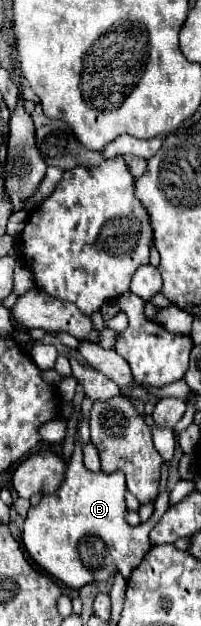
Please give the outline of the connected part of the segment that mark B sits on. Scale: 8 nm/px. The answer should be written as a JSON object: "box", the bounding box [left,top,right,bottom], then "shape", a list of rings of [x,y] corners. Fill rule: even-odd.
{"box":[22,446,169,588],"shape":[[[76,446],[70,458],[66,480],[52,496],[44,496],[38,506],[28,510],[22,530],[22,542],[30,558],[40,570],[64,584],[66,588],[82,588],[92,582],[108,580],[114,570],[120,570],[124,578],[140,564],[150,544],[150,530],[154,528],[169,507],[168,488],[160,492],[155,501],[151,518],[140,526],[126,522],[126,482],[124,474],[90,472],[82,464],[82,452]]]}

